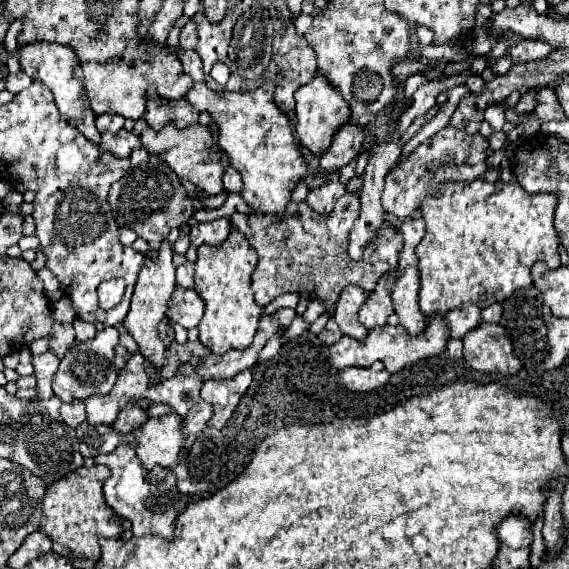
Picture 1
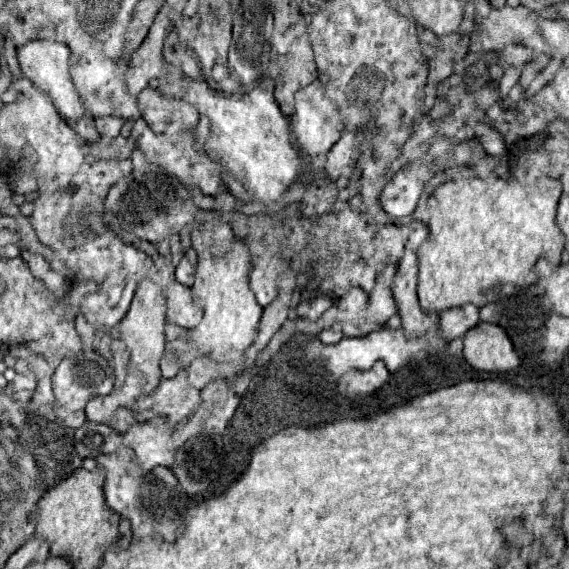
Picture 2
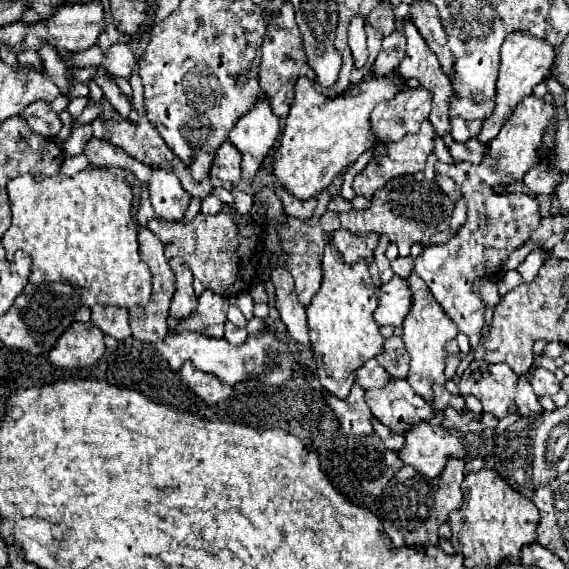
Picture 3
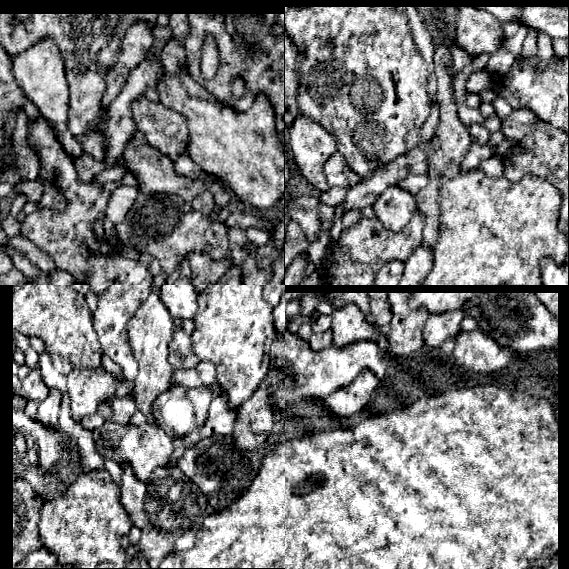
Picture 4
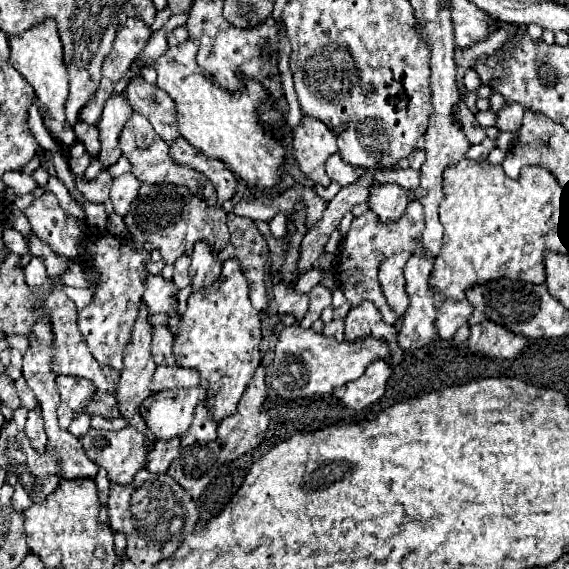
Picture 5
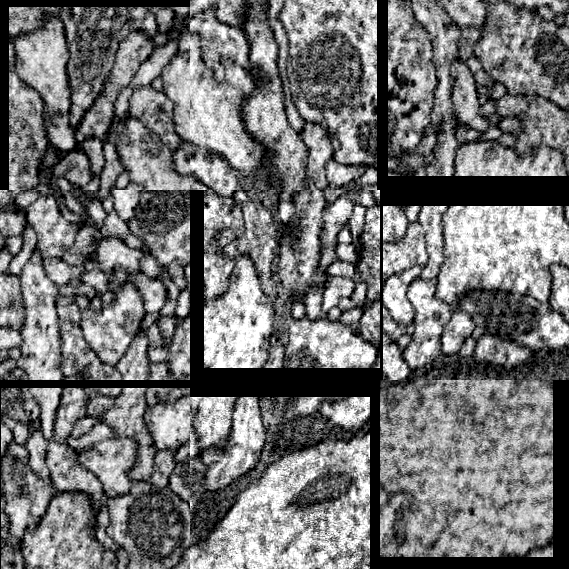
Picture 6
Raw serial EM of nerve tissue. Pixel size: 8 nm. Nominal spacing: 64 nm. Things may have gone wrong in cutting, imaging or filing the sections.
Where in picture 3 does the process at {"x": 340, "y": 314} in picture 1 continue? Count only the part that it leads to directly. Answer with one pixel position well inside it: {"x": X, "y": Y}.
{"x": 209, "y": 319}

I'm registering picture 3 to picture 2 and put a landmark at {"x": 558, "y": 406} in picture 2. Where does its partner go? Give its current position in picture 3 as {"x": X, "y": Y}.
{"x": 10, "y": 406}

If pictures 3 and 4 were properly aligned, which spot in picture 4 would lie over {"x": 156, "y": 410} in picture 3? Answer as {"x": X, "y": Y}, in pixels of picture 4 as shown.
{"x": 400, "y": 418}

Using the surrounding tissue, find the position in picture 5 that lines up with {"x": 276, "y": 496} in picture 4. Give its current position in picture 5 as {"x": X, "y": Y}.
{"x": 264, "y": 498}

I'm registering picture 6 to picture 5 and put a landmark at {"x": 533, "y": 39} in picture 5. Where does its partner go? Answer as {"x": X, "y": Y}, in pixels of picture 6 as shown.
{"x": 541, "y": 24}

